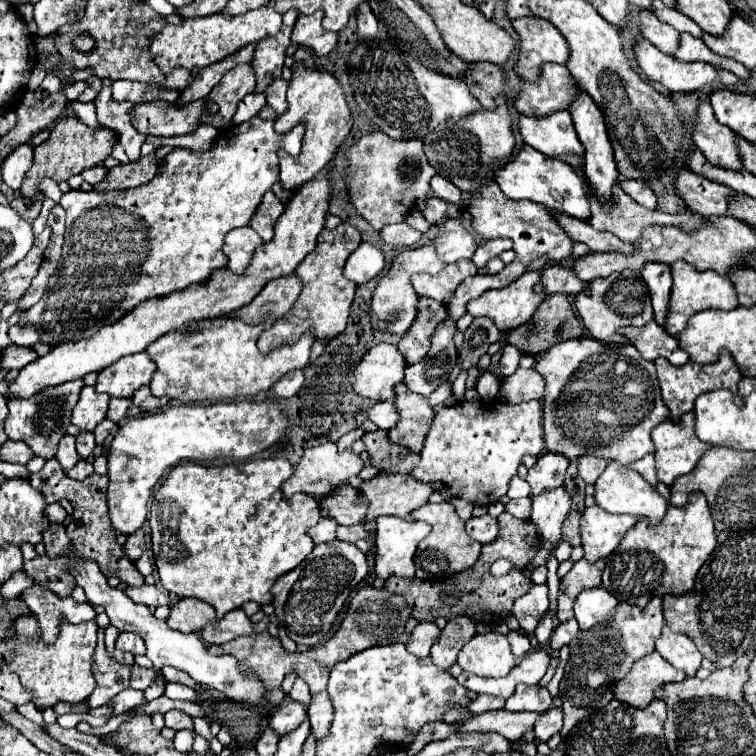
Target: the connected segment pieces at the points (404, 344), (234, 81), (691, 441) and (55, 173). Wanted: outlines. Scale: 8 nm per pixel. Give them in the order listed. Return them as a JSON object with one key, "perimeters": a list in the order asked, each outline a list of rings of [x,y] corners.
{"perimeters":[[[[433,299],[419,301],[419,313],[409,331],[399,341],[399,351],[403,353],[407,365],[415,365],[427,355],[431,347],[431,337],[445,317],[447,309],[443,303],[437,303]]],[[[241,63],[239,67],[233,67],[223,75],[219,85],[209,95],[209,99],[219,105],[217,115],[205,115],[203,123],[211,123],[217,129],[231,125],[231,117],[239,101],[251,91],[255,91],[255,73],[251,63]]],[[[685,413],[679,423],[659,423],[651,431],[651,437],[655,443],[657,477],[665,485],[671,485],[677,477],[691,473],[705,451],[711,449],[709,443],[699,441],[699,437],[695,435],[693,413]]],[[[77,117],[59,119],[53,125],[53,129],[51,129],[49,139],[35,147],[35,155],[33,155],[33,165],[29,169],[29,177],[21,185],[23,197],[29,203],[39,193],[37,183],[39,183],[41,177],[51,177],[53,181],[67,181],[71,175],[77,175],[83,169],[95,167],[97,163],[101,163],[105,157],[111,155],[111,149],[113,149],[115,143],[117,143],[117,135],[115,135],[113,129],[107,129],[107,127],[91,129]]]]}

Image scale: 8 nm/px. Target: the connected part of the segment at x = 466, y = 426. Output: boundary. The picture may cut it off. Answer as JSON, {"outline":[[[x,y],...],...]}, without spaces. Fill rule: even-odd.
{"outline":[[[505,399],[491,401],[461,401],[451,407],[441,407],[435,415],[433,427],[425,439],[421,461],[411,471],[423,483],[443,481],[455,497],[461,497],[473,505],[491,505],[499,501],[509,487],[509,481],[517,475],[523,455],[541,455],[545,451],[543,439],[543,401],[523,401],[523,403],[507,403]]]}

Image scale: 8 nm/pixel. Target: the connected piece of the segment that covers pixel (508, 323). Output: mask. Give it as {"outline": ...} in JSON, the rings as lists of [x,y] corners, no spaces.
{"outline":[[[543,269],[527,271],[521,279],[517,279],[517,283],[511,283],[505,289],[487,291],[485,295],[471,299],[467,303],[467,311],[473,317],[479,315],[491,317],[501,331],[521,327],[533,317],[533,313],[545,299],[545,293],[533,291],[533,285],[539,283],[541,275]]]}

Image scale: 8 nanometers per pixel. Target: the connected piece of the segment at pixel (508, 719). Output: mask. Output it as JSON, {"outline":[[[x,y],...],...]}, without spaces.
{"outline":[[[505,709],[499,711],[487,711],[481,715],[473,715],[469,721],[463,723],[461,733],[499,733],[509,741],[517,741],[525,735],[525,731],[533,729],[535,721],[543,713],[537,711],[521,711],[521,713],[509,713]]]}

